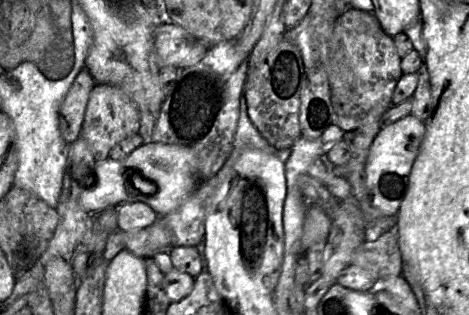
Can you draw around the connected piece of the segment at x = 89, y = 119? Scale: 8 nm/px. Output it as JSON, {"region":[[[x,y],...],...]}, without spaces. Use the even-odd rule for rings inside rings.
{"region":[[[96,84],[93,87],[86,107],[81,135],[87,141],[96,162],[107,159],[117,143],[138,134],[139,128],[139,111],[120,88],[106,84]]]}

